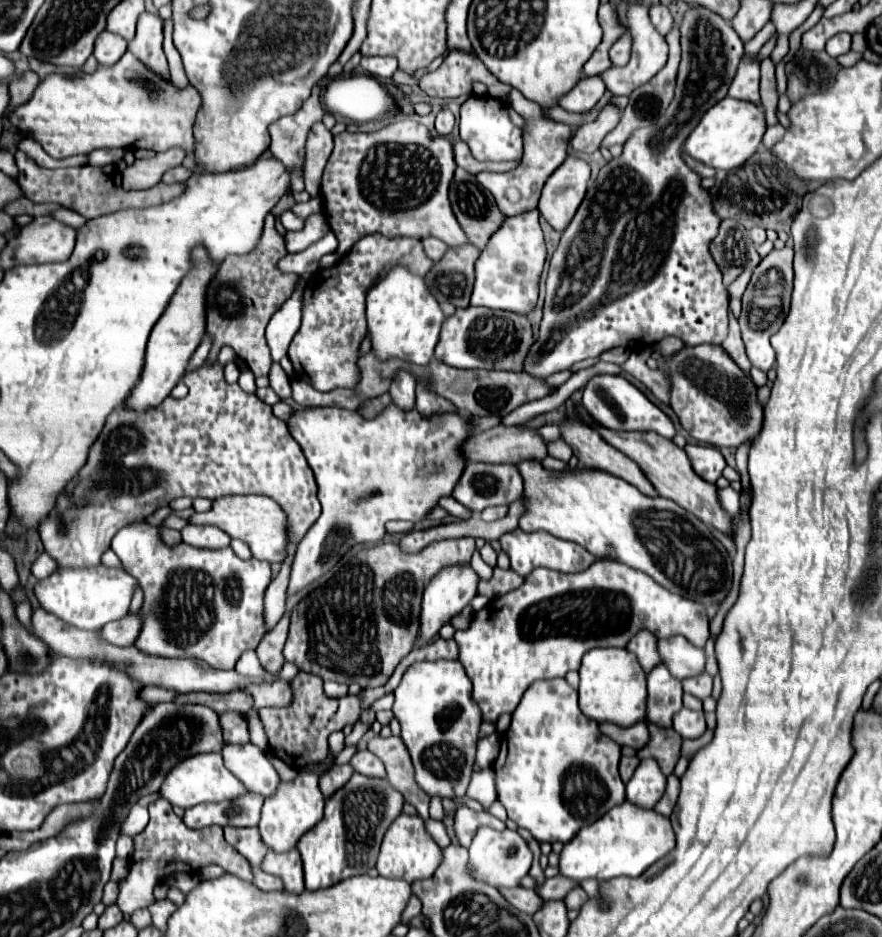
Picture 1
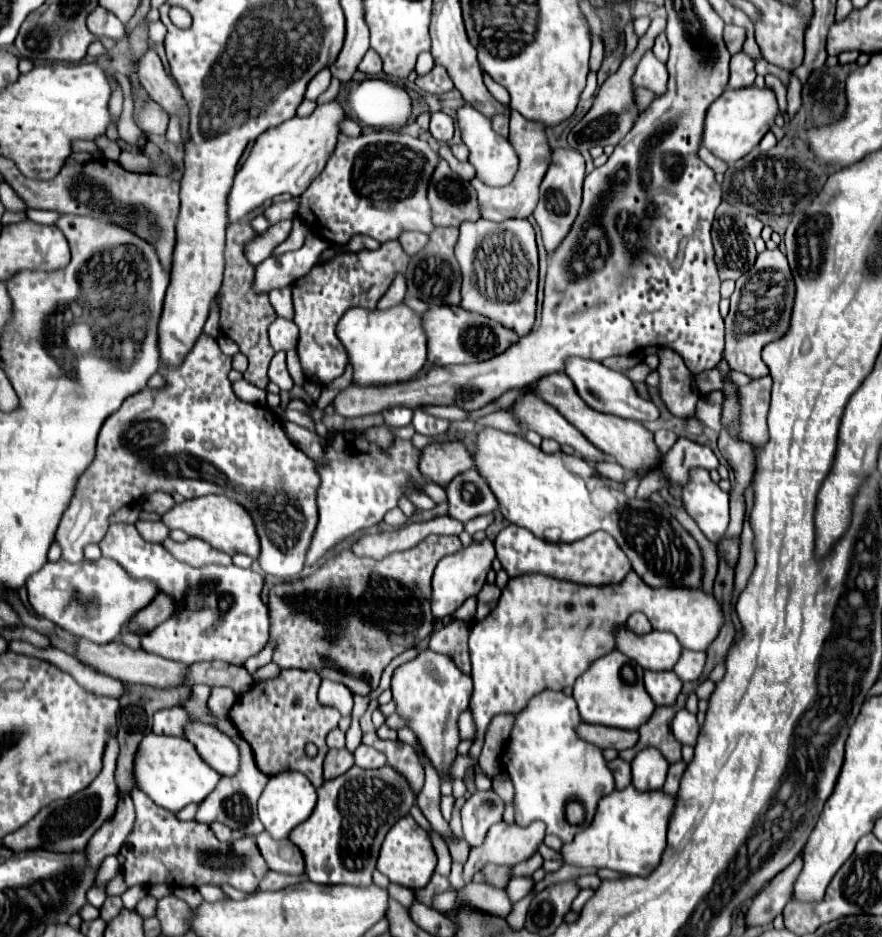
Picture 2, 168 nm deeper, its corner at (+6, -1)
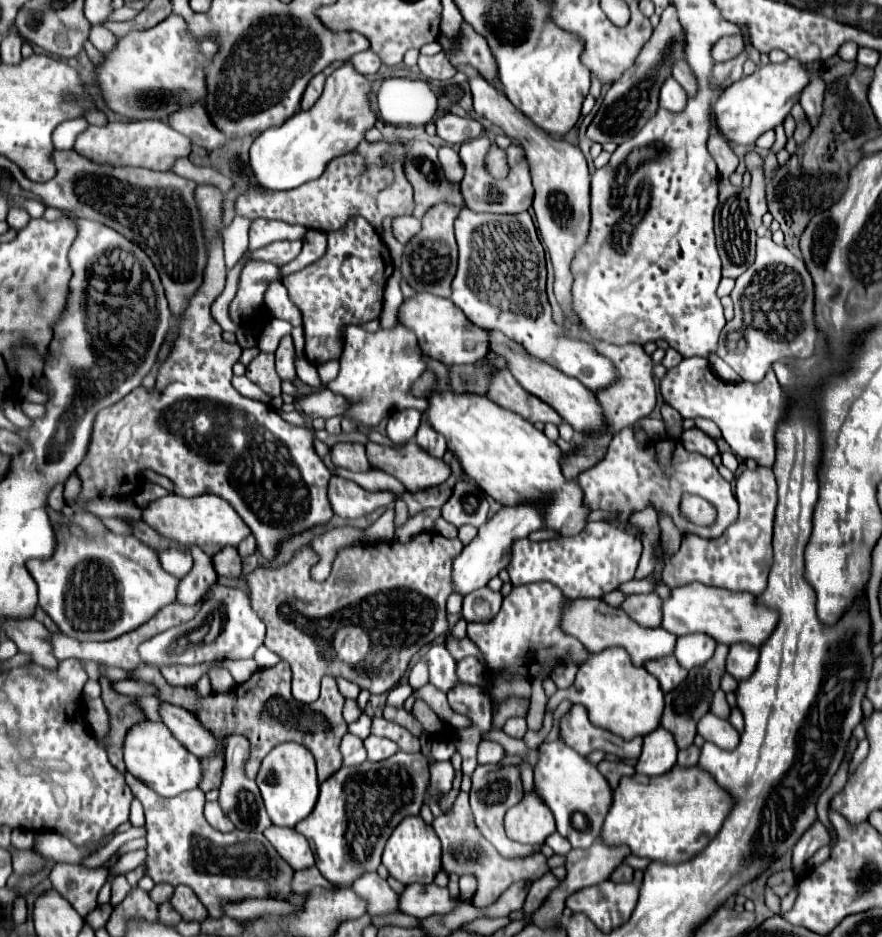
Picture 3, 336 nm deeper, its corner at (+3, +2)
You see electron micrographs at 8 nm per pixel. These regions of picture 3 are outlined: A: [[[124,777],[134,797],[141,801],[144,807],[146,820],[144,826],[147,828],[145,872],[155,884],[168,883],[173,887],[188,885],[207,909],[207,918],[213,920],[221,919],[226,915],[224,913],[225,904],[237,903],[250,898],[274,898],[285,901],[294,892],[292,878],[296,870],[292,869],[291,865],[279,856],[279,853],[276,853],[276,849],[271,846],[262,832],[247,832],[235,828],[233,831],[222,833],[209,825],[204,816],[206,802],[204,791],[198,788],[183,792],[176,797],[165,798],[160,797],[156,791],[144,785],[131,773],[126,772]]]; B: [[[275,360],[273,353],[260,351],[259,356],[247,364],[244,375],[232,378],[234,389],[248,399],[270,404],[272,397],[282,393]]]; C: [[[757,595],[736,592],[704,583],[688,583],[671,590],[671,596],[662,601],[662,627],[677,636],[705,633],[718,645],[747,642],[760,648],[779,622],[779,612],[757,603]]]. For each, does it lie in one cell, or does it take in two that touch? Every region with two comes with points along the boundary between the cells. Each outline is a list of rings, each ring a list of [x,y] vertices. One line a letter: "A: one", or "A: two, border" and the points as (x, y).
A: one
B: two, border (245, 374), (258, 386), (271, 397)
C: one

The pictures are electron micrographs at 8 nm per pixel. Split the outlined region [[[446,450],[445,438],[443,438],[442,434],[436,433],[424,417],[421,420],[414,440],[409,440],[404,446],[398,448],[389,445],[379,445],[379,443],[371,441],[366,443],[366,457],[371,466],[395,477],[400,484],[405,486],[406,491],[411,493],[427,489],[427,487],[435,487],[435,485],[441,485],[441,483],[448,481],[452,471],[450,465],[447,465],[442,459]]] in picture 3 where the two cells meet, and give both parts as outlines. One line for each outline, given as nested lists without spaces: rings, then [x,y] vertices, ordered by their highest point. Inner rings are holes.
[[[424,417],[415,434],[414,441],[416,441],[418,447],[426,450],[427,454],[438,459],[441,459],[447,450],[445,438],[443,438],[442,434],[436,433]]]
[[[409,440],[406,445],[399,448],[368,441],[366,443],[366,457],[371,466],[374,466],[374,469],[380,469],[382,472],[395,477],[395,479],[399,480],[400,484],[405,486],[406,491],[411,493],[445,483],[452,472],[450,465],[447,465],[442,458],[431,457],[430,454],[427,454],[426,450],[418,447],[414,440]]]

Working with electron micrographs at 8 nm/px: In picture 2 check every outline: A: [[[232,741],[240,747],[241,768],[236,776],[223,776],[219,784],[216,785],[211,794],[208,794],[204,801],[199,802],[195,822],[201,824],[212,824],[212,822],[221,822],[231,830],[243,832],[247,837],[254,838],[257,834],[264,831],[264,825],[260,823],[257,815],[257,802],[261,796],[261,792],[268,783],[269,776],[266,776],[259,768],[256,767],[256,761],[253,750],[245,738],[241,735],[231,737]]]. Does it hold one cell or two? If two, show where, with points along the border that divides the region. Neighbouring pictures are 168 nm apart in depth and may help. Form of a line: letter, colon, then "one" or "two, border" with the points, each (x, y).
A: one

